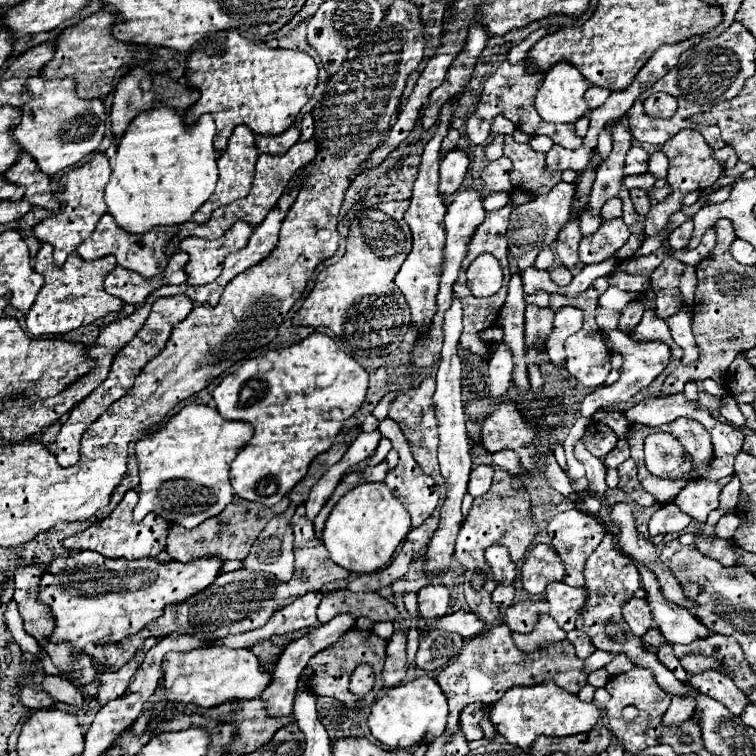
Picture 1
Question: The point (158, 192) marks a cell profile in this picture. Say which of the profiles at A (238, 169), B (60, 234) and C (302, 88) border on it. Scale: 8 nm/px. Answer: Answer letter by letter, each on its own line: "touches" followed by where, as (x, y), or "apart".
A: touches (214, 188)
B: touches (105, 186)
C: touches (197, 119)

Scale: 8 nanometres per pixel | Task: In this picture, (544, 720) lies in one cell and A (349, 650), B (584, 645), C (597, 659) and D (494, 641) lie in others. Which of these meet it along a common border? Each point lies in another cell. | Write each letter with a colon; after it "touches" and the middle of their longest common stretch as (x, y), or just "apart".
A: apart
B: apart
C: apart
D: touches (532, 686)

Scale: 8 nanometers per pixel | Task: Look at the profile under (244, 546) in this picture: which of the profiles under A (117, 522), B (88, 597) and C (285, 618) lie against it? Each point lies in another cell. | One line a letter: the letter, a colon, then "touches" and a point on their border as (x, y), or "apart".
A: touches (166, 537)
B: touches (197, 558)
C: apart

